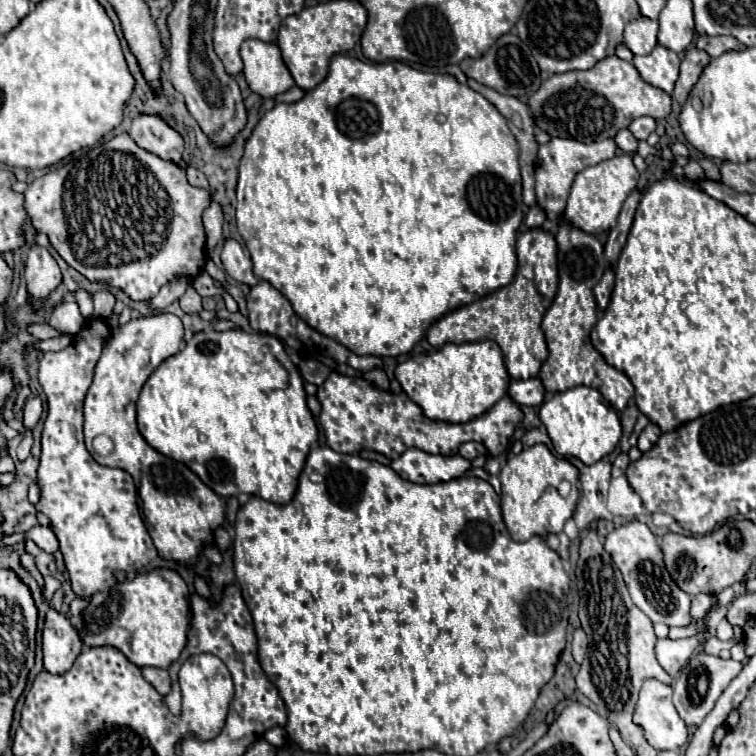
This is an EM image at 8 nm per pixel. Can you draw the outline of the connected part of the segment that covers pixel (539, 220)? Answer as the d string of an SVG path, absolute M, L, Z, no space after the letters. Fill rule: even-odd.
M533 206L529 209L525 216L524 223L529 229L539 228L542 226L546 219L546 215L543 210L538 206Z

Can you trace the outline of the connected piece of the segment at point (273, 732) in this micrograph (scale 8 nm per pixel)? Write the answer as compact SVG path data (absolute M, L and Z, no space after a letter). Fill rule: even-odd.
M273 727L265 733L265 739L271 743L271 745L283 745L285 743L285 729L283 727Z

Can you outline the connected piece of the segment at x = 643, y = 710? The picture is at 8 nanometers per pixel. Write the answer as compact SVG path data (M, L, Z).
M645 681L633 721L645 729L647 741L659 751L675 751L687 743L687 725L671 701L671 687L661 681Z

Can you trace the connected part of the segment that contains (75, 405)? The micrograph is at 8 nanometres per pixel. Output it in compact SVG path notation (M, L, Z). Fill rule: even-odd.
M87 321L83 331L73 337L73 343L57 353L43 353L39 361L39 383L47 395L49 415L45 419L43 437L41 437L41 465L39 465L39 485L41 485L41 501L37 503L37 511L45 513L51 521L51 529L61 543L61 553L65 559L65 567L71 577L71 585L77 597L89 599L99 591L111 589L117 579L115 571L139 571L157 557L155 545L143 525L143 517L137 507L137 489L129 473L121 469L109 469L99 465L83 443L83 397L93 381L95 365L99 361L105 339L109 337L109 329L103 321Z

